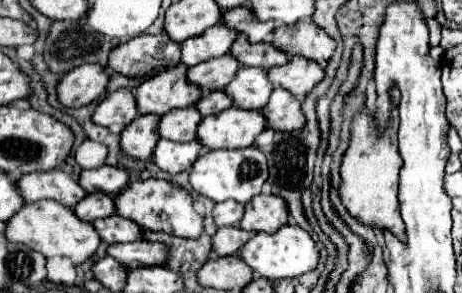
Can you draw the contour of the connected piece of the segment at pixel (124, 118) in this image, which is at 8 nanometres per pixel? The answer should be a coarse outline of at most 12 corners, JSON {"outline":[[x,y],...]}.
{"outline":[[133,92],[107,94],[91,120],[99,126],[127,126],[137,116]]}

